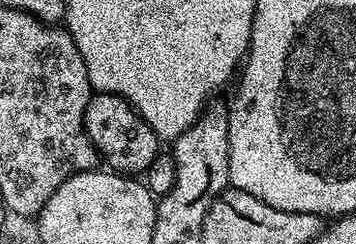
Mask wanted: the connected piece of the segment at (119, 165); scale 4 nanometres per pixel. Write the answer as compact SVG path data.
M93 93L92 99L86 104L84 130L94 144L97 155L101 159L104 157L103 165L117 174L143 175L162 150L161 139L146 125L139 112L117 94Z

